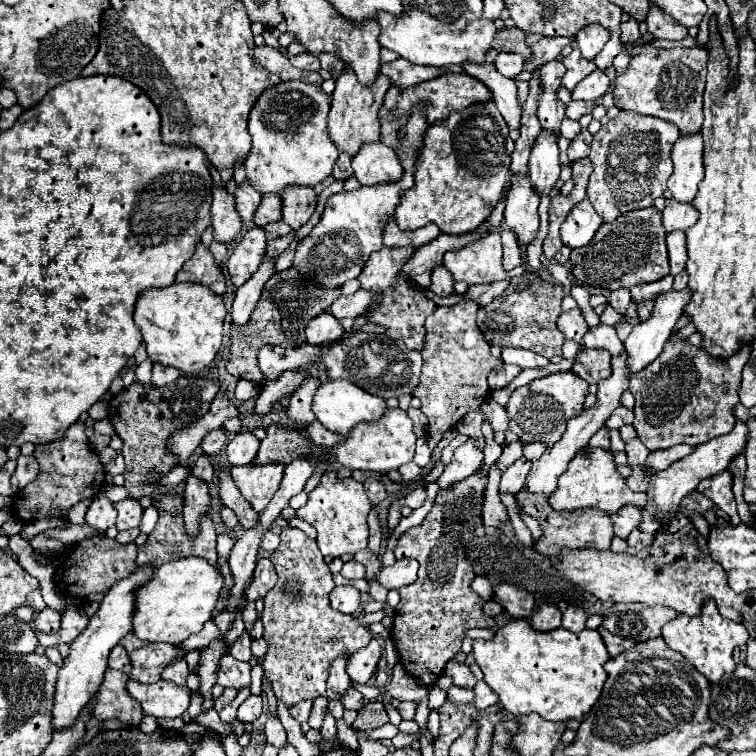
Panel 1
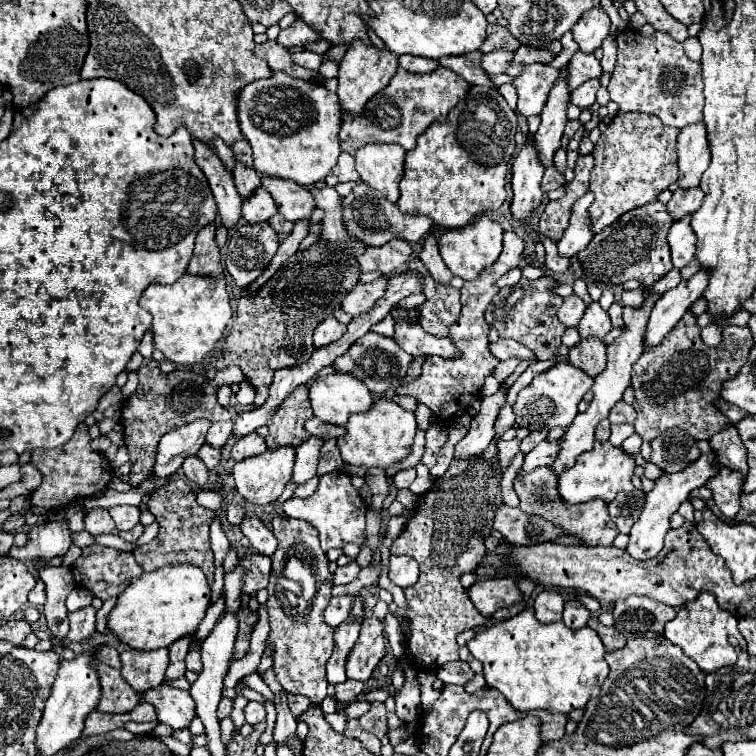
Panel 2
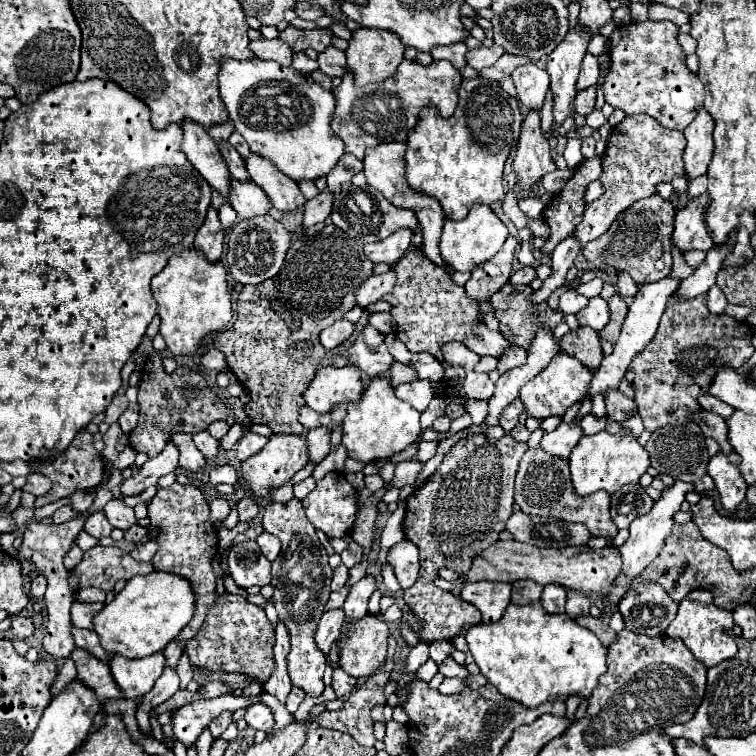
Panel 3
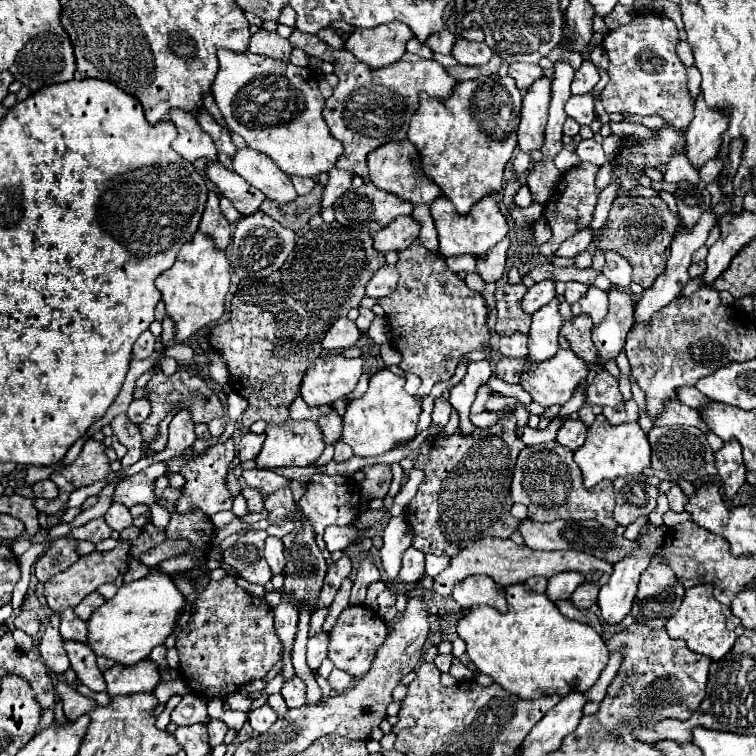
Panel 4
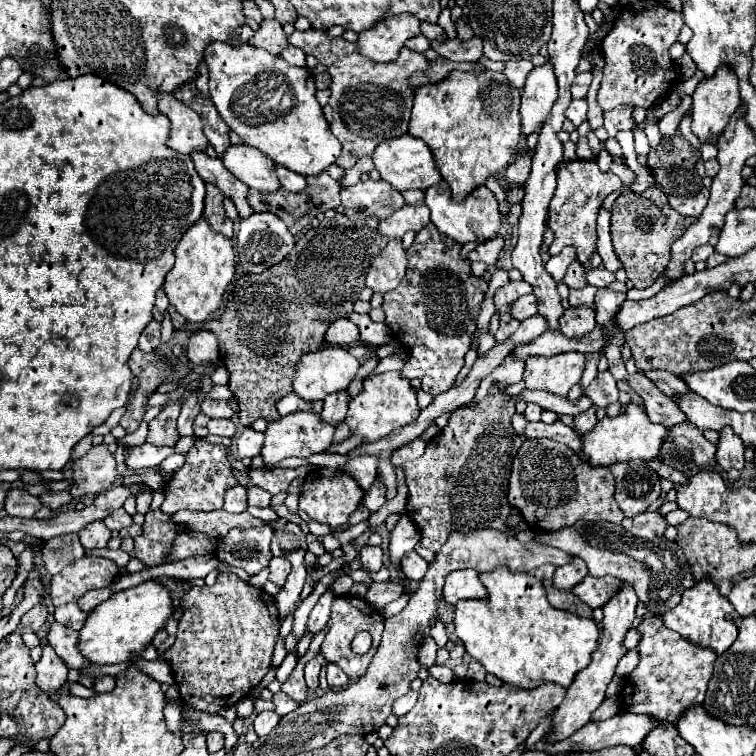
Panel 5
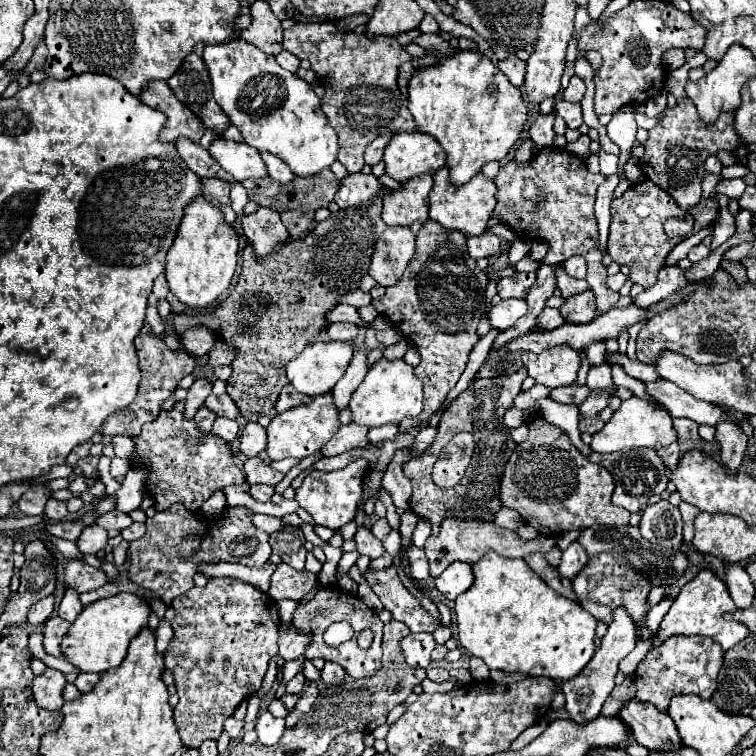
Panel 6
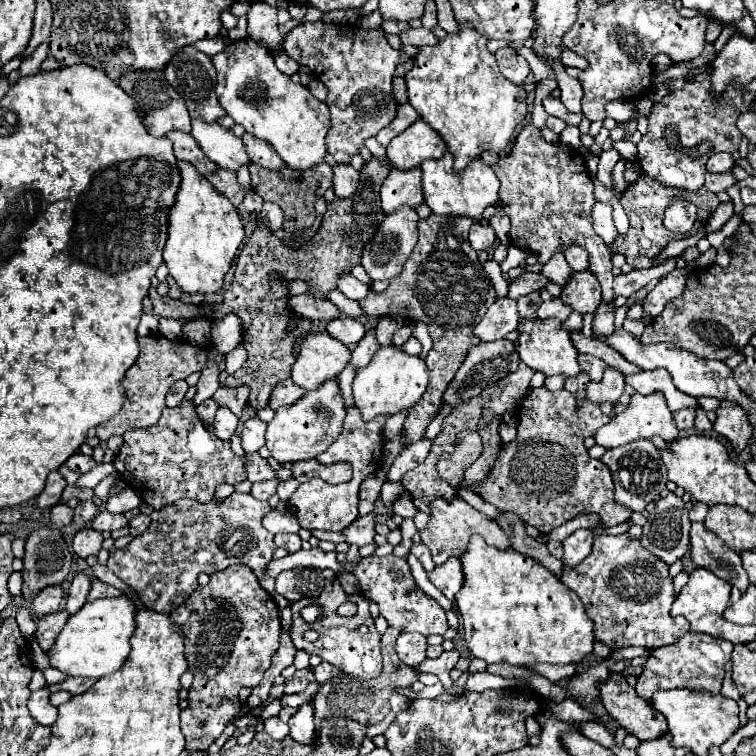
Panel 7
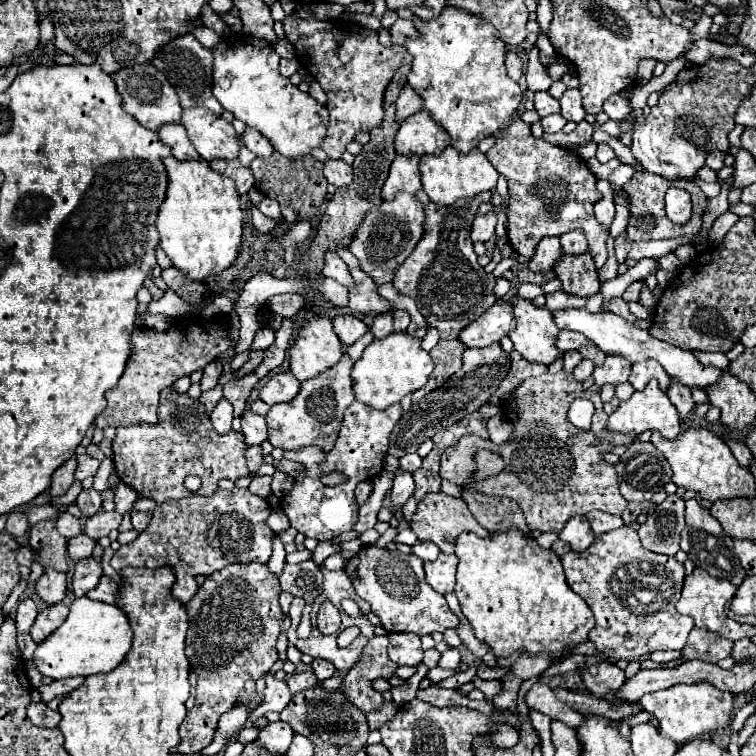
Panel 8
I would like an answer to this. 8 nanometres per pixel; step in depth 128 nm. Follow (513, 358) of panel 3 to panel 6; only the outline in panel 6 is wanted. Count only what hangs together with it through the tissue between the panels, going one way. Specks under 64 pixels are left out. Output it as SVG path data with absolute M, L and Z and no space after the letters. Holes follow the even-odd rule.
M544 308L542 312L540 312L540 316L538 316L538 326L542 326L542 328L546 328L546 330L554 330L554 328L558 328L558 326L562 326L566 320L562 318L562 314L560 314L560 310L558 308Z

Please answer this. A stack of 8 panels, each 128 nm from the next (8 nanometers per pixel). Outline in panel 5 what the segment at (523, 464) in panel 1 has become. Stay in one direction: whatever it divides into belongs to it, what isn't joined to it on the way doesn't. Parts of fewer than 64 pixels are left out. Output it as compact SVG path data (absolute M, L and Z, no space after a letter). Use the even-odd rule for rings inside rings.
M590 406L586 412L580 412L578 416L574 416L574 428L578 434L586 434L596 426L596 406Z

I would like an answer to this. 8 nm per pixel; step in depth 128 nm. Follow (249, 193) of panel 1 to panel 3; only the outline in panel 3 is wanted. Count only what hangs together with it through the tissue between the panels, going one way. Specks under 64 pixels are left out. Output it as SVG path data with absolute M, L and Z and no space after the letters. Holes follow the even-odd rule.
M220 142L220 144L218 144L218 148L220 148L222 158L224 158L224 160L226 160L226 164L228 164L230 174L232 174L236 180L242 180L242 182L250 180L250 176L248 176L246 168L244 168L244 160L242 160L242 156L232 148L232 144L230 144L230 142Z

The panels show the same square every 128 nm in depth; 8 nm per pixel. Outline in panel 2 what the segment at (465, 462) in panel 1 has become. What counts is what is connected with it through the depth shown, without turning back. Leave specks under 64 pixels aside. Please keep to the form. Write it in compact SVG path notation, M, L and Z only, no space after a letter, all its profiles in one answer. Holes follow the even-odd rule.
M502 388L496 394L486 396L482 400L482 410L472 420L472 426L470 426L466 438L456 444L456 458L476 456L476 454L484 452L484 448L492 442L492 438L496 434L494 422L496 422L498 412L504 404L506 404L506 392Z

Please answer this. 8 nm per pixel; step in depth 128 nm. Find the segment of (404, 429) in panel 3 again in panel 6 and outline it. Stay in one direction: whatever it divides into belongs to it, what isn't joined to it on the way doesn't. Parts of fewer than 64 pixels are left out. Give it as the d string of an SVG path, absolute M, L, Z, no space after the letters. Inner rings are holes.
M378 360L370 366L364 382L354 390L350 400L352 420L368 428L384 424L400 424L408 416L418 416L422 412L422 380L414 374L414 368L404 360Z

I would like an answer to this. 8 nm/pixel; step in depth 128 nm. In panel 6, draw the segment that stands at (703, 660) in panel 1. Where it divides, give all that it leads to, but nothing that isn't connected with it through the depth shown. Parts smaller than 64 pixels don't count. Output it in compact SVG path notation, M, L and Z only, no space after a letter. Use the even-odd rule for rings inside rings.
M700 570L688 584L682 586L682 590L676 596L672 608L668 610L668 614L664 616L664 620L660 624L660 632L662 632L664 640L666 640L666 632L670 632L670 636L672 634L708 636L714 642L718 642L724 650L730 650L732 646L742 642L748 636L750 630L740 622L724 620L726 612L736 612L736 604L728 594L726 584L712 570Z

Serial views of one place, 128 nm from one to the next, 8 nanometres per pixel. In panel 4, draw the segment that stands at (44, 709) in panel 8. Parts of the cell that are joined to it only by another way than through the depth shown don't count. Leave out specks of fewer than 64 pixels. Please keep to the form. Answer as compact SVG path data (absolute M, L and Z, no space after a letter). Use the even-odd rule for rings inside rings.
M58 614L50 618L48 628L44 630L44 636L40 638L40 656L52 674L64 674L70 668L70 660L62 646L62 636L58 632L60 620L56 620L56 616Z

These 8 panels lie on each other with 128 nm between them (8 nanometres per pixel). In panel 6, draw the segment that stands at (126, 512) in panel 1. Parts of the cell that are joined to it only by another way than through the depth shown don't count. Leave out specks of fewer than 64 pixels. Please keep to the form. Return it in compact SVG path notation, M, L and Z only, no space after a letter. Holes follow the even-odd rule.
M110 510L106 512L104 516L96 518L96 524L102 526L104 530L116 530L116 532L122 532L124 528L128 528L132 524L132 518L128 514L122 514L118 510Z

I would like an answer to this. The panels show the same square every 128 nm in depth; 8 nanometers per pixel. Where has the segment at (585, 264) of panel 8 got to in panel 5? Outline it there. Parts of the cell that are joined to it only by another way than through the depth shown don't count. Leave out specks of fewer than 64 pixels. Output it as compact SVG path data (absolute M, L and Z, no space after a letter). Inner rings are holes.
M590 306L568 308L564 310L558 322L560 322L560 330L564 332L564 336L584 336L596 326L594 310Z

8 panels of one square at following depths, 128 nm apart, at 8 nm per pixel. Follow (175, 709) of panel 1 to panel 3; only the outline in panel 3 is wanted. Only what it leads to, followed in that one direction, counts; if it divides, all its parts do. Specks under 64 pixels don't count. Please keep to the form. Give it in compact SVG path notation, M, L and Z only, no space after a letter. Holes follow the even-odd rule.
M224 694L224 696L212 698L212 700L190 702L174 712L174 720L172 720L174 736L186 748L190 748L196 744L198 736L202 734L204 728L208 728L210 720L214 716L218 716L224 710L248 708L250 704L256 704L256 702L260 702L260 694L258 696L238 696L238 698L232 694Z

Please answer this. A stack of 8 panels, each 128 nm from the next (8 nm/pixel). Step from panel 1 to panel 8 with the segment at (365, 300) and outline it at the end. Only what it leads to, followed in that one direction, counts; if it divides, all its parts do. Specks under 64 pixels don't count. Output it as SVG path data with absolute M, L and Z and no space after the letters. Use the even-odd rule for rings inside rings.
M398 192L394 200L382 200L380 206L364 214L348 248L358 258L360 268L374 280L376 286L392 282L396 270L412 254L424 234L424 204L408 192Z

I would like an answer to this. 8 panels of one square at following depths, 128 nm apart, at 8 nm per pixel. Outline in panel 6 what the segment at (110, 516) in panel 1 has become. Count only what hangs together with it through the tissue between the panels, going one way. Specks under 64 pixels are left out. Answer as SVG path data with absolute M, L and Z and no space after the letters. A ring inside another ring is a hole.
M90 524L82 530L76 546L82 554L96 554L98 550L106 548L108 544L108 534L104 528L100 528L98 524Z

